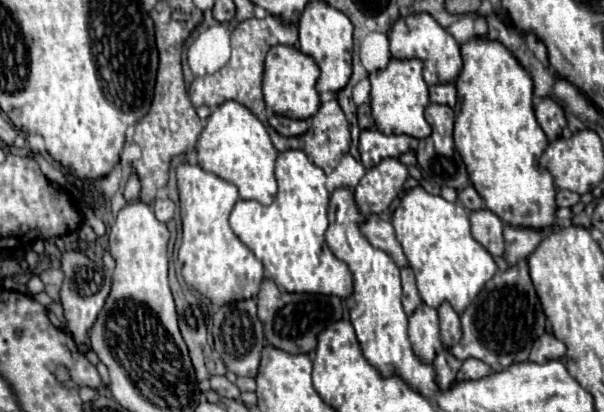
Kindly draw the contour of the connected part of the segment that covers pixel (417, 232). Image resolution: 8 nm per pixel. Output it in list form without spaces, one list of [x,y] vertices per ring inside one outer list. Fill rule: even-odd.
[[[416,186],[400,200],[400,206],[392,214],[392,224],[408,264],[416,274],[418,292],[432,308],[450,302],[458,314],[464,312],[486,280],[498,272],[492,254],[472,238],[470,214],[458,202],[448,202],[442,196],[426,192],[422,186]]]

